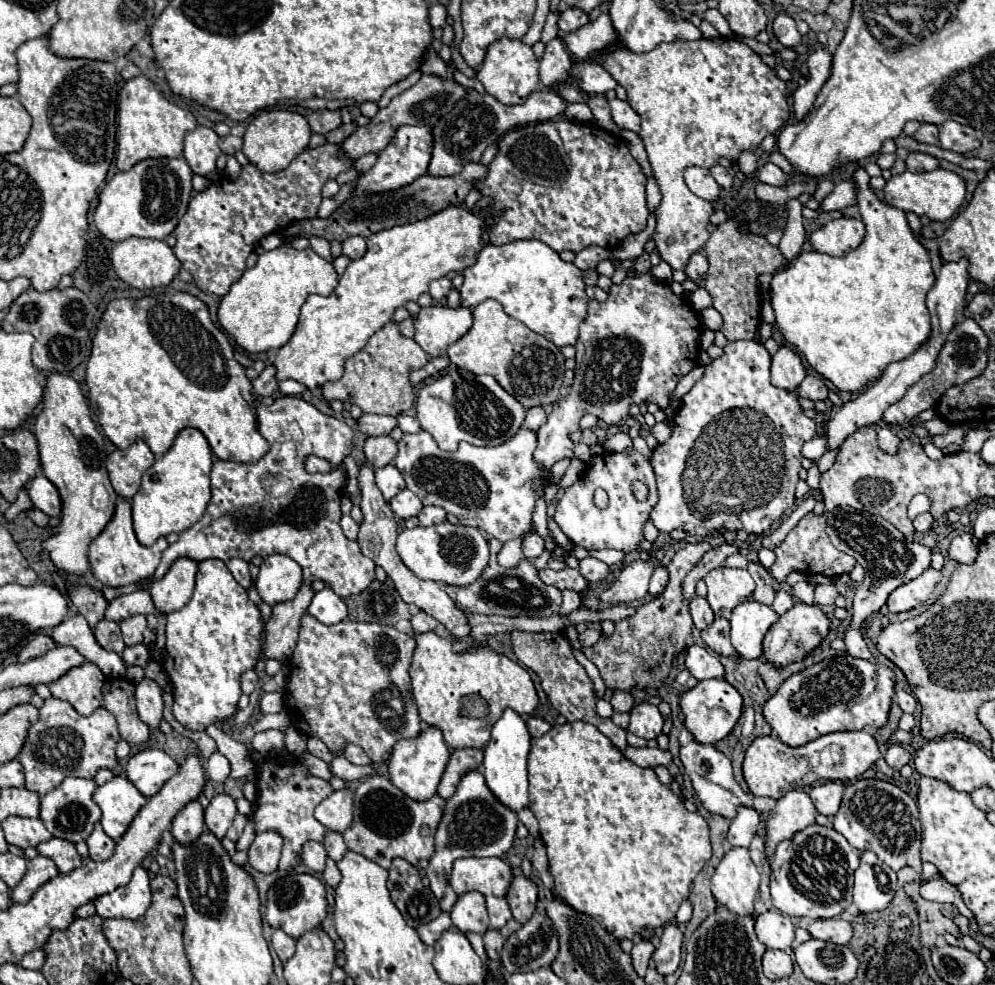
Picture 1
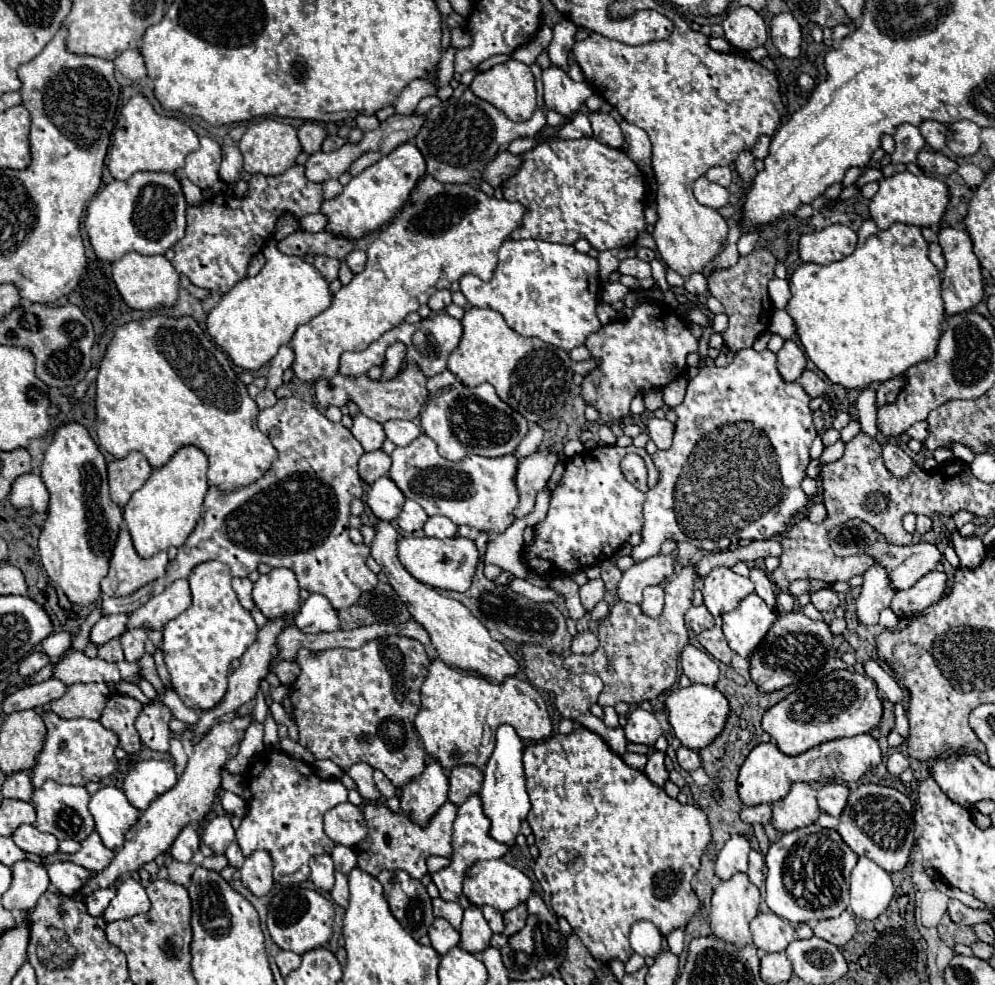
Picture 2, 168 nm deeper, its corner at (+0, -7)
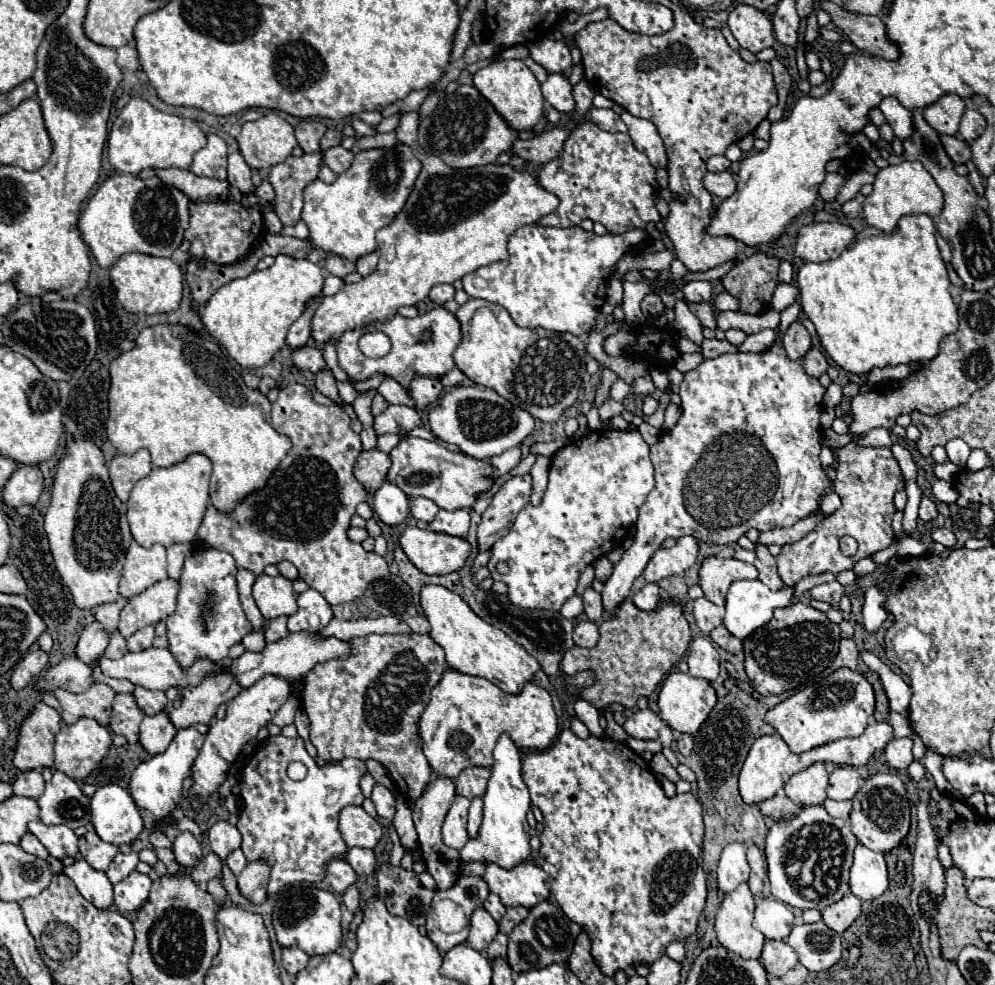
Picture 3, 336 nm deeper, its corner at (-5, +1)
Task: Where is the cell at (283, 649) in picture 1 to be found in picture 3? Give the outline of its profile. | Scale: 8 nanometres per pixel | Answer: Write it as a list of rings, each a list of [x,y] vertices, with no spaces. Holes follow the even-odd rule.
[[[219,674],[219,676],[207,676],[207,680],[203,680],[199,686],[195,688],[185,688],[183,690],[183,702],[175,708],[167,708],[167,716],[171,720],[171,724],[175,728],[189,728],[193,724],[209,724],[217,712],[217,708],[221,704],[231,702],[243,688],[239,688],[239,684],[235,684],[235,680],[231,680],[231,676],[227,674]]]

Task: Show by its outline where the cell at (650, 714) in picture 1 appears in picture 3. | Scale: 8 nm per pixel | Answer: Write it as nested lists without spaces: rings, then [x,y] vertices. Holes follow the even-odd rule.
[[[649,708],[637,710],[623,724],[623,728],[627,730],[627,734],[631,738],[637,738],[637,740],[657,740],[659,738],[659,730],[663,726],[665,726],[665,722],[655,712],[651,712]]]

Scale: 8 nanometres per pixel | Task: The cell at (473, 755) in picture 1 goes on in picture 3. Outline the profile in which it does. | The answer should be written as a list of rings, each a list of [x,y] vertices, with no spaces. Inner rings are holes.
[[[465,768],[457,778],[455,778],[455,790],[457,794],[465,796],[465,798],[475,798],[475,796],[483,796],[487,790],[487,782],[489,782],[491,770],[489,768]]]

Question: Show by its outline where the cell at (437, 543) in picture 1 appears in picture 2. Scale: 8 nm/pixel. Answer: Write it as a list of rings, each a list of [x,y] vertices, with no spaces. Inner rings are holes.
[[[404,536],[398,540],[398,558],[402,566],[422,584],[440,590],[466,592],[472,584],[476,566],[480,562],[480,552],[470,538],[454,536],[454,538],[428,538],[428,536]]]

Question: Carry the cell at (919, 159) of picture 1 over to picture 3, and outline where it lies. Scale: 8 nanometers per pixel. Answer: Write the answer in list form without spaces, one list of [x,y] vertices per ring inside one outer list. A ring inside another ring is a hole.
[[[943,134],[941,140],[943,140],[943,146],[947,148],[947,154],[951,156],[951,160],[955,160],[955,164],[965,164],[971,160],[971,148],[963,138],[959,140],[957,136]]]

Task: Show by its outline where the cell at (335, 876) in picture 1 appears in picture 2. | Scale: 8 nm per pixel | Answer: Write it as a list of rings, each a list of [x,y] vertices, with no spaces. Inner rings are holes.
[[[336,872],[334,876],[336,876],[336,882],[334,882],[334,888],[330,890],[332,902],[338,904],[338,906],[342,906],[342,908],[346,908],[346,904],[348,904],[348,880],[340,872]]]

